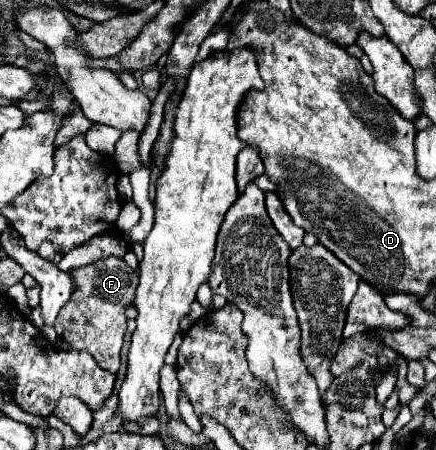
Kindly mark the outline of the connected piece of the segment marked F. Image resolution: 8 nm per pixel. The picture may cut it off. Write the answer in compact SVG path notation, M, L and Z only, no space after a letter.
M107 257L95 265L79 267L71 271L77 289L69 303L59 311L55 319L55 331L61 341L67 341L73 349L85 349L93 355L99 367L117 373L119 371L119 351L127 331L125 309L135 299L137 271L127 267L119 257Z

